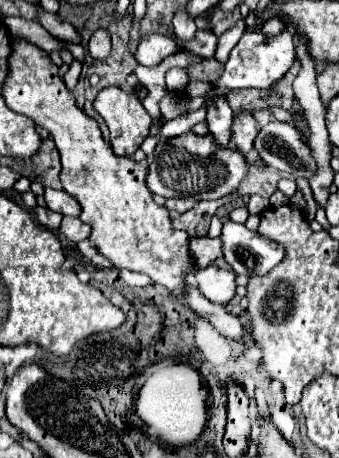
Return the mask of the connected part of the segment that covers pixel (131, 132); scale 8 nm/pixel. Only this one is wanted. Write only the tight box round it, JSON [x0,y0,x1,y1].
[94,86,152,156]

